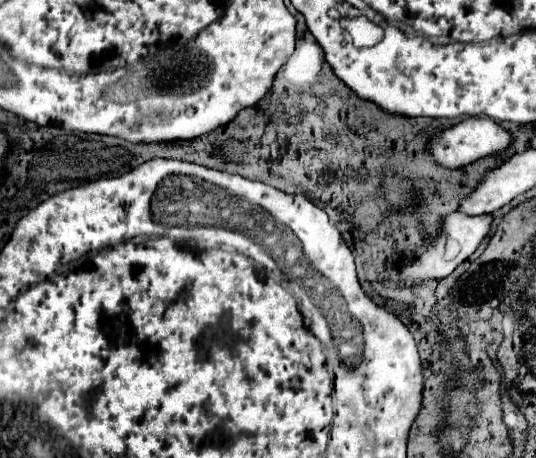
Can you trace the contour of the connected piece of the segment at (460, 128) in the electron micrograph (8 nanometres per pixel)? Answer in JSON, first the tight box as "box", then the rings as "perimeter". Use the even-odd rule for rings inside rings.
{"box":[427,118,511,170],"perimeter":[[[465,118],[447,130],[431,134],[427,152],[439,166],[453,170],[453,168],[463,168],[481,156],[501,152],[509,146],[509,142],[511,142],[509,132],[505,128],[501,128],[499,124],[495,124],[493,120],[489,120],[489,118]]]}

